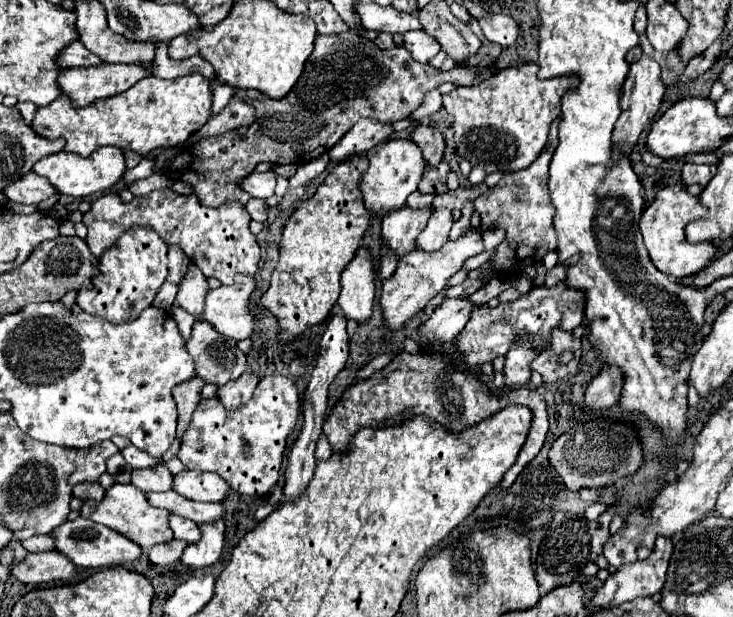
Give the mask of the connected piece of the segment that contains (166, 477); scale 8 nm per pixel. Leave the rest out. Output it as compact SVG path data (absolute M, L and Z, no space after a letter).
M164 464L132 472L132 484L146 494L168 492L168 490L172 490L172 482L174 482L174 476Z

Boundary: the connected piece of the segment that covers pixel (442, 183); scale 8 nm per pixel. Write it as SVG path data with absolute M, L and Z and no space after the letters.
M442 162L440 166L436 168L430 168L426 166L426 172L420 180L420 192L422 194L432 194L432 196L442 196L448 192L448 186L446 186L446 176L450 172L450 166L446 162Z

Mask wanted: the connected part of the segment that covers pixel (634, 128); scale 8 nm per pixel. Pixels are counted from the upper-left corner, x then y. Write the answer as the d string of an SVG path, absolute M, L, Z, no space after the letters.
M642 54L634 64L630 64L630 72L626 76L626 82L624 82L624 92L622 92L622 116L618 118L616 122L616 128L614 128L614 144L616 144L616 150L618 154L626 154L630 156L632 148L636 146L636 140L640 136L640 132L644 130L644 126L652 120L652 116L658 112L658 106L664 98L664 92L666 92L666 86L660 78L660 66L654 58Z

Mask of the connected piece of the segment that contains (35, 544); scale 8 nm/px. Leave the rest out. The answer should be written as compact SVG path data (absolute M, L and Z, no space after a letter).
M46 534L46 536L32 536L30 540L24 540L22 546L28 552L42 552L42 550L52 550L54 548L54 536Z

